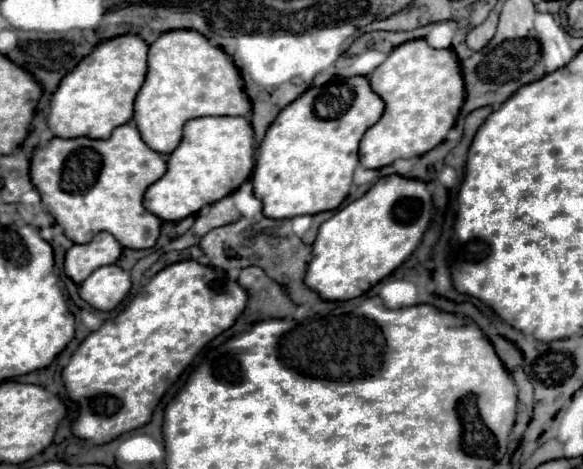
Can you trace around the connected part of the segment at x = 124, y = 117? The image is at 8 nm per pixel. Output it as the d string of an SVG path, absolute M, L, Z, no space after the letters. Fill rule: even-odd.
M123 34L109 38L93 48L57 86L51 96L51 112L47 126L59 138L109 138L113 128L127 124L133 118L133 100L143 86L147 72L147 50L143 38Z

